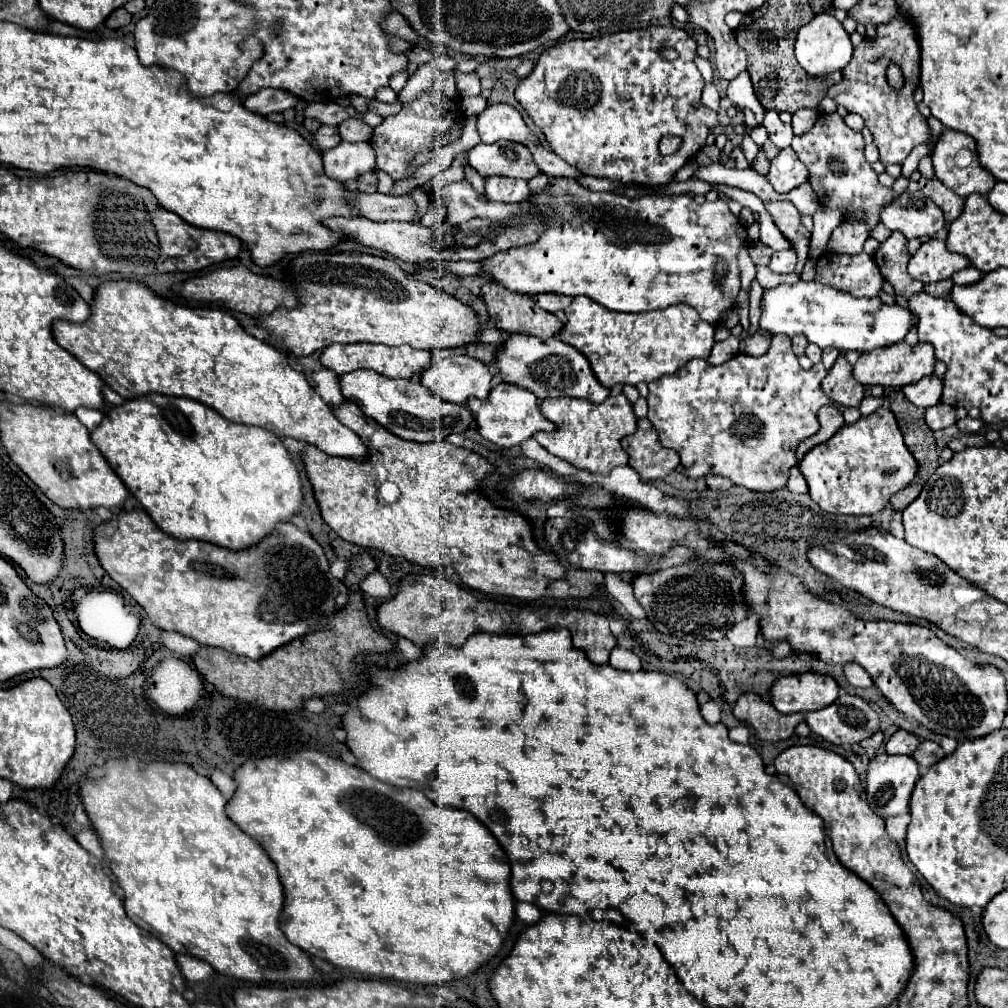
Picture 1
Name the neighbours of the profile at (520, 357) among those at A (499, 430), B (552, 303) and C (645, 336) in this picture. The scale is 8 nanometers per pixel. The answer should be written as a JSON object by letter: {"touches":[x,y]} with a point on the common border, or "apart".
{"A":{"touches":[523,388]},"B":"apart","C":{"touches":[587,360]}}

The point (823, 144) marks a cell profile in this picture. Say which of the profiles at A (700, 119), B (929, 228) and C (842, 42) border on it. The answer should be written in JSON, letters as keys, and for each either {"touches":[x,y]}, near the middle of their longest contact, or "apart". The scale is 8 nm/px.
{"A":"apart","B":{"touches":[884,206]},"C":"apart"}

